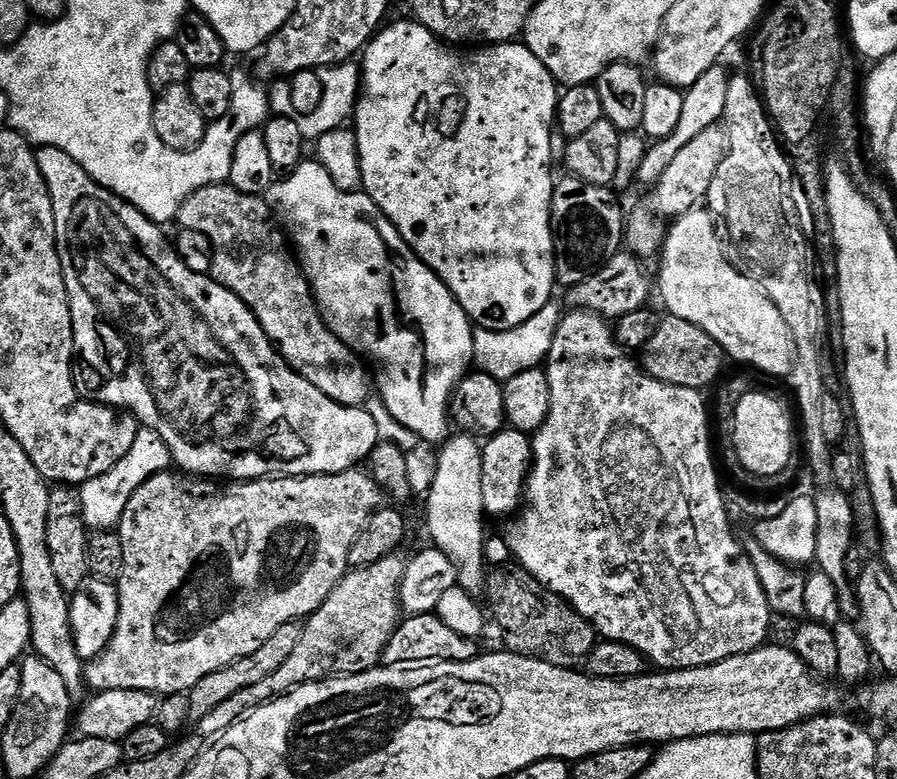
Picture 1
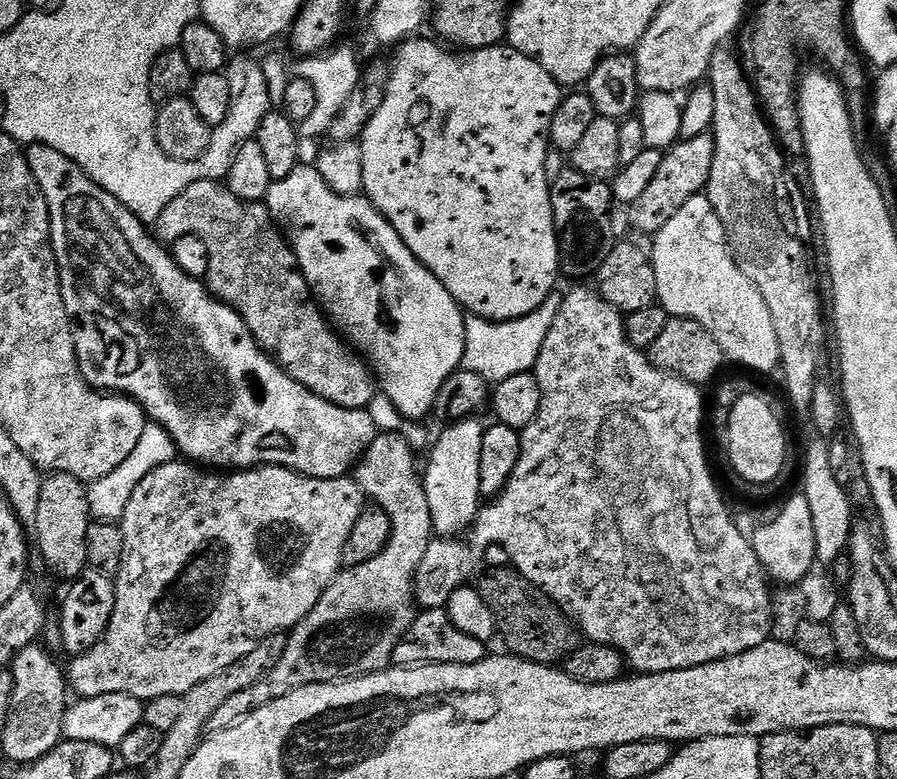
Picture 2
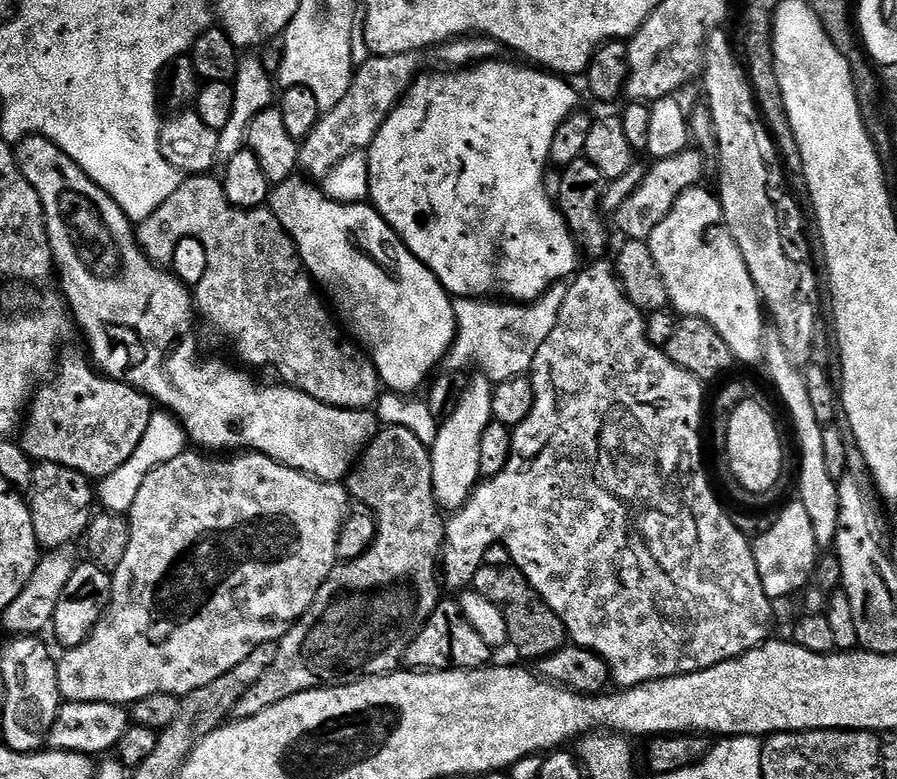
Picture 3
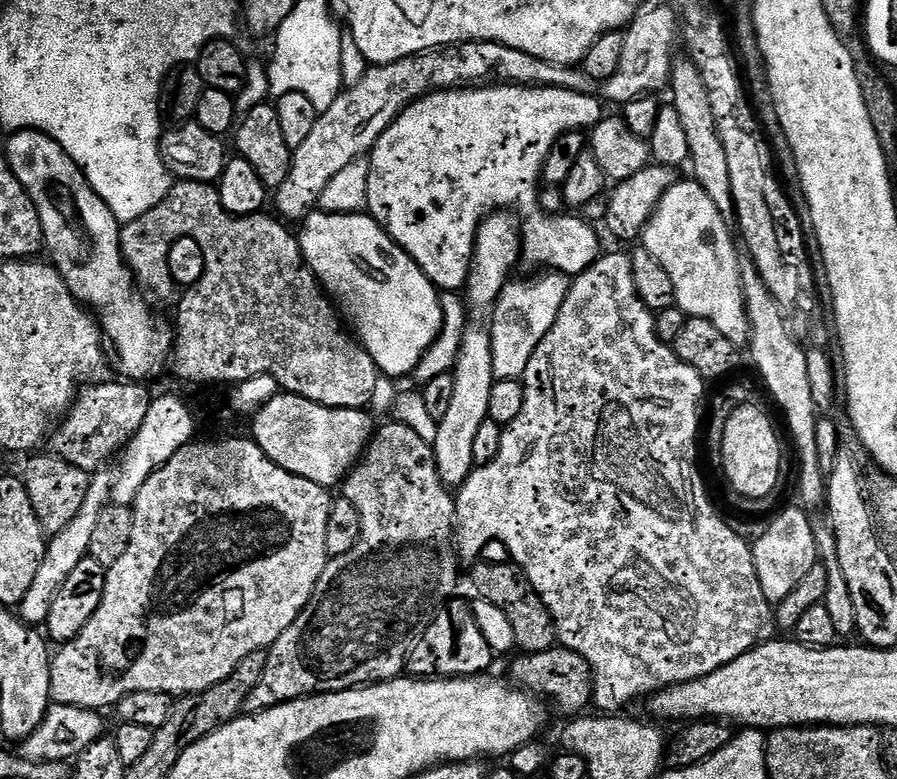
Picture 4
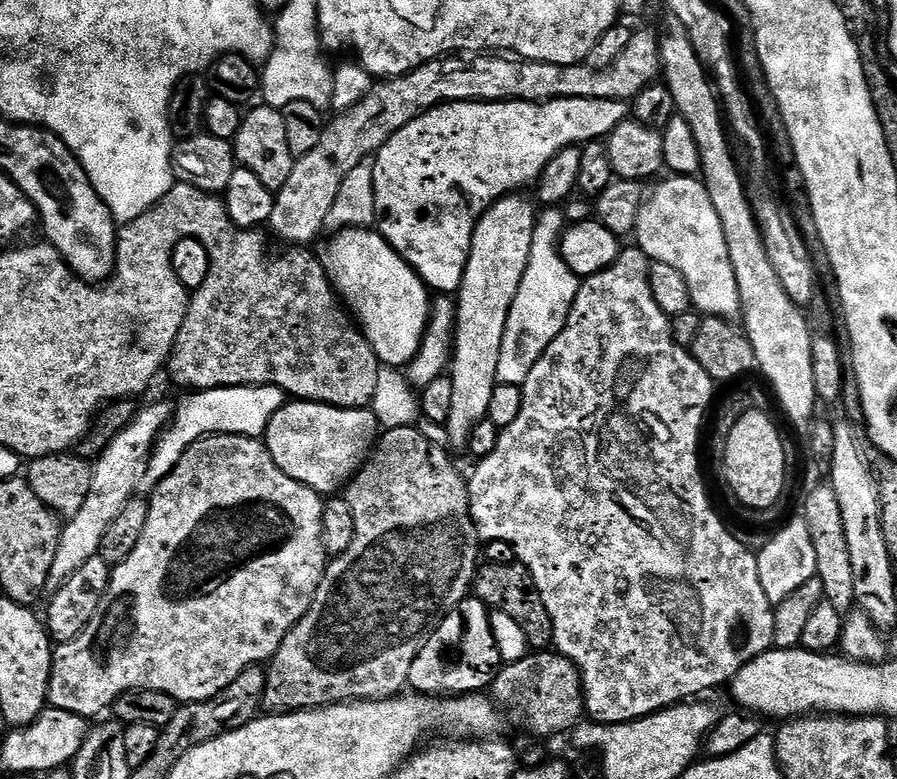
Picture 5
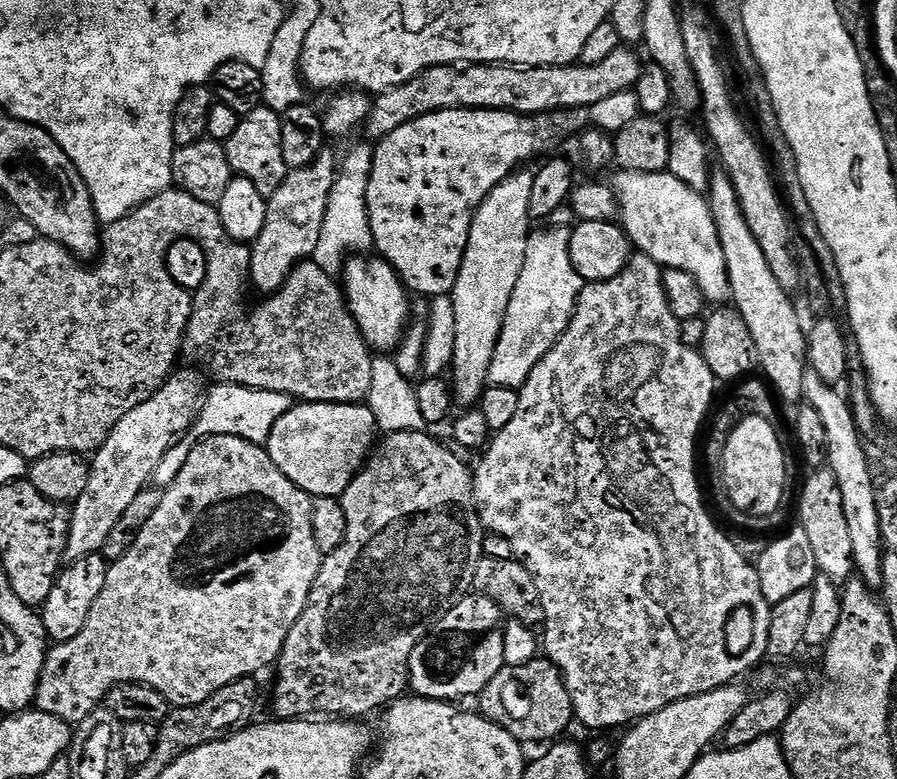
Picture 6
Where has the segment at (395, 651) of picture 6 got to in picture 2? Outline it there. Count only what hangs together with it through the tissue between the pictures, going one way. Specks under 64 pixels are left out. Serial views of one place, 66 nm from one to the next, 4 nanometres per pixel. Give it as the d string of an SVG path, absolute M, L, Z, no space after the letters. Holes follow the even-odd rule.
M380 432L370 442L370 446L364 451L354 468L354 479L363 489L365 497L374 499L375 507L386 510L390 518L392 533L390 542L378 554L378 558L370 558L370 562L362 562L353 568L345 567L334 582L318 598L314 610L302 618L302 622L291 629L288 636L286 654L278 658L278 666L270 670L250 690L242 690L242 694L234 694L222 705L210 718L207 726L209 733L221 732L232 728L238 722L242 722L254 710L274 702L278 698L286 698L299 688L305 688L311 684L336 684L340 680L353 680L356 676L369 676L375 672L383 672L392 664L394 650L398 650L398 642L404 637L404 633L410 630L410 626L416 621L418 615L418 603L416 600L416 575L418 568L422 566L422 558L426 558L426 550L434 538L432 527L432 515L430 514L430 502L426 498L424 489L424 477L421 465L416 465L417 449L411 448L402 438L393 432Z

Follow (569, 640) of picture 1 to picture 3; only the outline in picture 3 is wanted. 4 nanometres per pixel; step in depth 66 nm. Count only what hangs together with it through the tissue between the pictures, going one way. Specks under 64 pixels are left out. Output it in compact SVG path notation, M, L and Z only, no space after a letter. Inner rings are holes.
M481 563L480 569L474 574L471 587L478 594L482 594L482 598L494 602L498 610L502 610L502 618L506 618L508 644L516 647L518 655L539 662L569 643L568 632L564 628L562 618L558 618L558 614L550 610L540 592L534 590L534 586L530 586L530 582L519 568Z

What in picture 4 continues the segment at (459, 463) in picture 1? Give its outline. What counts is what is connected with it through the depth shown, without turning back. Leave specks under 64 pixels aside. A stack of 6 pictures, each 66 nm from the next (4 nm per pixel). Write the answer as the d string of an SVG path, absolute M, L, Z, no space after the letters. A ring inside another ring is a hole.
M496 212L486 216L480 223L480 229L476 232L476 246L472 251L472 269L468 272L466 293L468 292L468 304L472 307L472 321L460 340L460 349L456 352L456 368L454 367L454 399L450 401L450 407L446 418L438 422L438 438L434 445L436 450L436 465L444 484L459 486L468 480L474 465L474 438L482 427L482 422L488 419L490 410L490 390L494 383L494 358L492 357L492 333L490 331L490 309L502 294L502 290L510 283L512 271L522 260L522 228L512 217L512 214Z

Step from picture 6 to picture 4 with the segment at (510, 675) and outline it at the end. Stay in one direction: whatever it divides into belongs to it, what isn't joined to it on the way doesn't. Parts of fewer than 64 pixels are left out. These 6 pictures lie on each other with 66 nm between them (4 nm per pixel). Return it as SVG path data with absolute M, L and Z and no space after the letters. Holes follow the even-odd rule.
M557 646L541 652L526 652L517 657L512 664L513 677L511 676L511 679L523 691L547 702L553 709L556 707L558 711L570 712L569 714L583 713L587 709L584 707L593 703L592 667L590 662L586 662L586 658L582 658L582 654L563 646Z

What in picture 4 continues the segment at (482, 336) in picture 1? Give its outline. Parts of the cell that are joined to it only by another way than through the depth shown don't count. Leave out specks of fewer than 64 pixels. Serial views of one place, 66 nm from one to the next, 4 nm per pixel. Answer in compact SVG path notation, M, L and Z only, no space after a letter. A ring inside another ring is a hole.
M540 274L537 280L513 279L502 290L490 312L490 331L492 333L492 357L494 358L494 377L496 380L520 380L534 350L550 334L550 326L566 302L570 283L563 274Z

